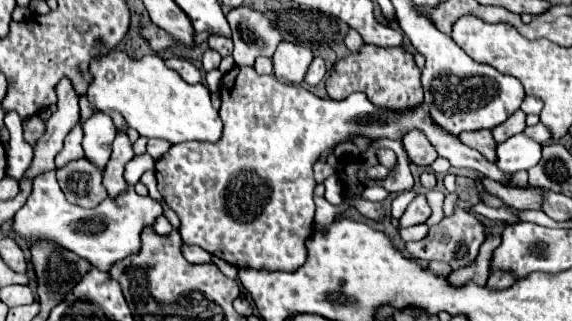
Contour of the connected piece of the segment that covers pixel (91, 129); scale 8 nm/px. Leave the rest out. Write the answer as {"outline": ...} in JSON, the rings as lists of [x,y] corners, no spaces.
{"outline":[[[95,112],[87,122],[83,122],[83,150],[85,158],[95,164],[97,168],[105,168],[111,156],[111,144],[117,136],[117,130],[111,122],[111,118],[103,112]]]}

